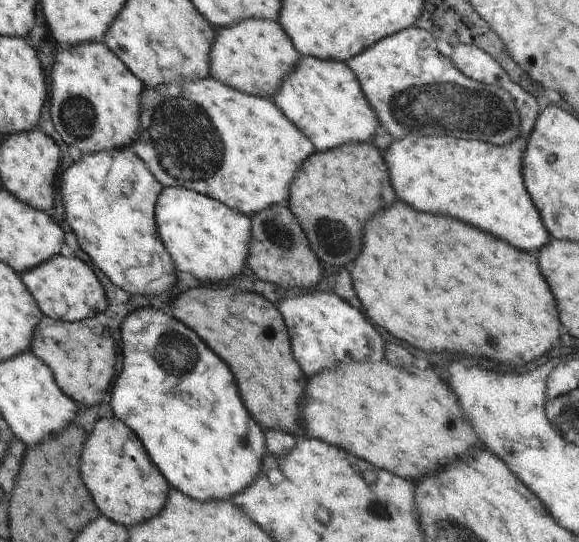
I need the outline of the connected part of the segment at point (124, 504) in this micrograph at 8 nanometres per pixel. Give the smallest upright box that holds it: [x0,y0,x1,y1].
[79,416,169,525]

